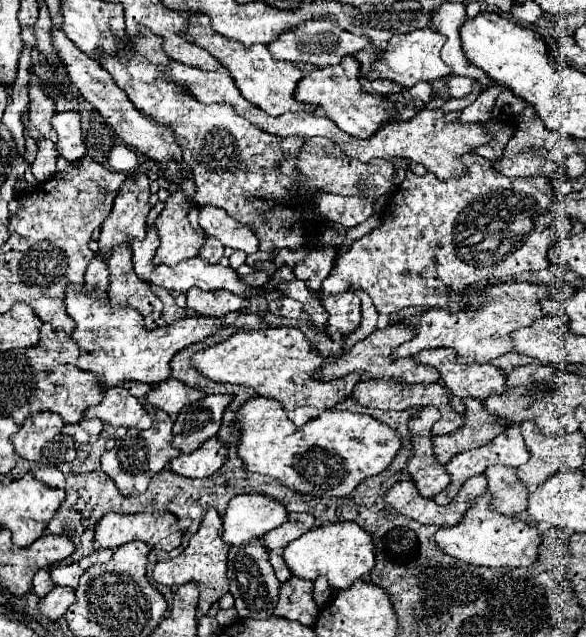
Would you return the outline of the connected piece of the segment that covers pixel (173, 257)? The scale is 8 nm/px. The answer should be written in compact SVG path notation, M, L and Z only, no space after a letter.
M174 191L166 199L166 207L156 219L156 229L160 235L160 247L156 251L154 263L176 265L184 259L192 259L204 247L206 233L196 231L188 221L188 211L192 201L184 191Z

